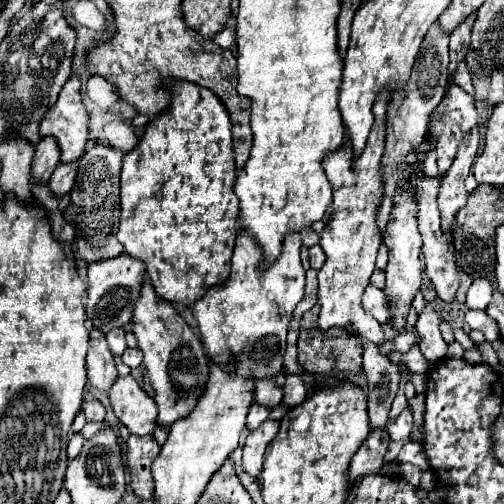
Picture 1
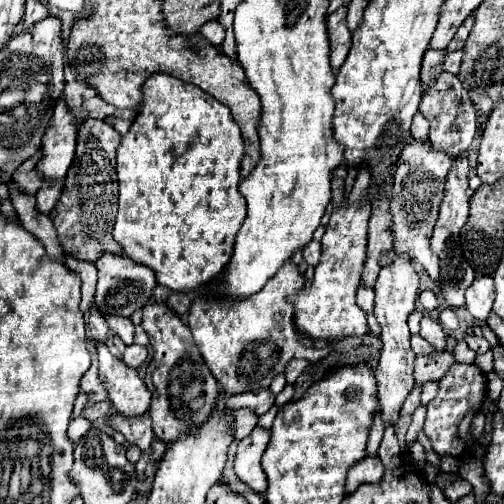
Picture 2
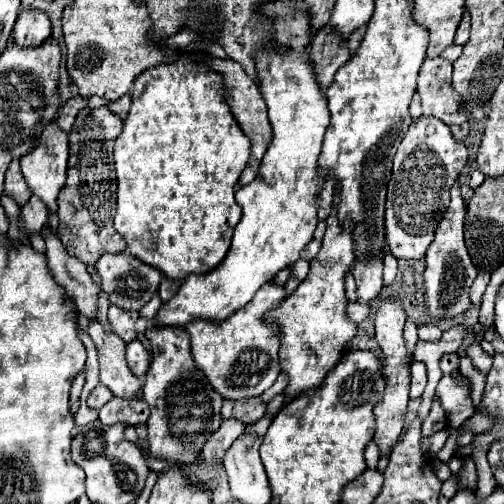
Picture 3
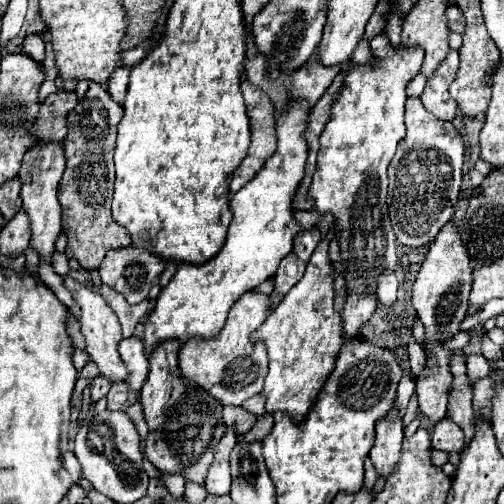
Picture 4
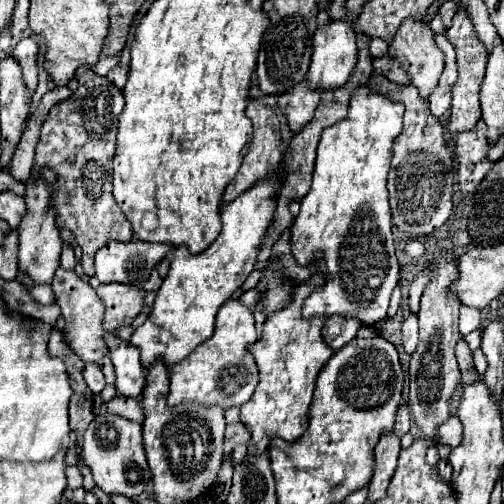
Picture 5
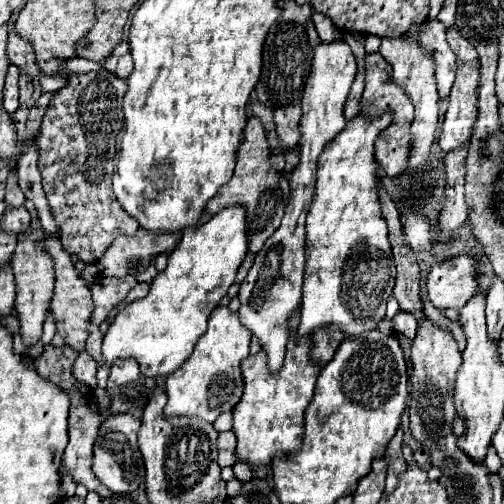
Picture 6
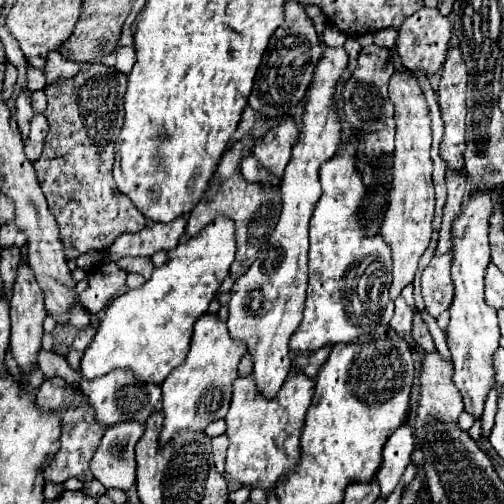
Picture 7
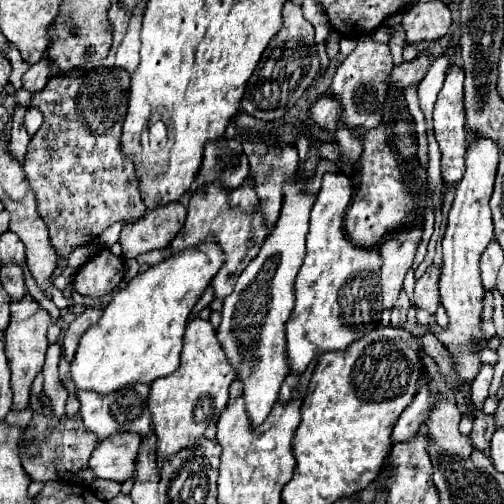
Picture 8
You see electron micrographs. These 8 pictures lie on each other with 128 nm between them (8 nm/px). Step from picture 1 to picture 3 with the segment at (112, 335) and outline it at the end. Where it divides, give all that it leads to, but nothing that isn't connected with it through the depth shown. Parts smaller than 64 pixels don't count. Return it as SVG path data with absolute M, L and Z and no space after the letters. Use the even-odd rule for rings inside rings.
M114 304L110 306L108 310L108 322L110 326L114 328L114 332L124 340L124 342L130 342L136 338L136 320L138 320L138 312L126 312L122 308L116 308Z

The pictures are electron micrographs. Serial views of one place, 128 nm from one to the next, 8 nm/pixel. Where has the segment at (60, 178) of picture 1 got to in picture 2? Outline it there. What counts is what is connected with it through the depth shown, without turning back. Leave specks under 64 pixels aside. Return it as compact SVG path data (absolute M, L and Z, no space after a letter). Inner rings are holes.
M44 182L42 188L36 192L36 210L40 214L50 214L50 210L54 208L60 192L62 192L60 182Z

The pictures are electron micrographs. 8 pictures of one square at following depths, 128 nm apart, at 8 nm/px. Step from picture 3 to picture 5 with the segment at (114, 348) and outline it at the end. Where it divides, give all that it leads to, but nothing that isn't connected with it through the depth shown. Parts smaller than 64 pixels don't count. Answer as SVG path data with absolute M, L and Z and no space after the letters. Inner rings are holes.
M58 268L52 280L52 290L56 296L56 304L62 310L62 318L66 322L64 326L64 334L66 334L66 344L84 360L84 362L94 362L98 364L98 360L108 352L106 342L102 340L104 328L102 328L102 320L104 320L104 304L100 302L100 298L96 296L94 288L84 282L76 270L66 270L66 268Z

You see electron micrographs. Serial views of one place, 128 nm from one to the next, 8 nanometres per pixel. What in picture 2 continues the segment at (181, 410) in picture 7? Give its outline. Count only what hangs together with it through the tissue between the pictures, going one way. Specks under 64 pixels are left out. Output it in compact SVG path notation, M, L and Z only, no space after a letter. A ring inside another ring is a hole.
M290 260L268 280L268 284L252 296L252 300L242 302L226 302L216 298L196 298L188 312L188 326L196 340L196 346L208 364L210 372L222 386L226 394L242 394L242 392L258 392L268 388L270 382L284 372L286 364L292 358L306 358L310 362L318 362L326 358L330 350L348 352L360 344L382 348L380 338L374 334L366 334L362 338L344 338L340 342L324 344L322 340L312 342L308 338L300 338L298 330L292 324L292 304L288 304L288 296L300 292L304 288L304 278L298 272L298 266Z

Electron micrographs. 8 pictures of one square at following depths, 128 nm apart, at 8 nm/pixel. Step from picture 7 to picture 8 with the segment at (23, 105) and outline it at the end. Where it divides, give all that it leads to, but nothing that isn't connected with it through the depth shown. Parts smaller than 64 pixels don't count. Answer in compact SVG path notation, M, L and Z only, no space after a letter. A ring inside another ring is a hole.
M16 106L14 114L12 114L12 126L10 126L10 140L8 140L8 148L10 148L10 154L22 164L24 162L24 156L26 156L26 148L28 148L28 142L30 142L30 136L24 128L24 112L26 108L22 106Z

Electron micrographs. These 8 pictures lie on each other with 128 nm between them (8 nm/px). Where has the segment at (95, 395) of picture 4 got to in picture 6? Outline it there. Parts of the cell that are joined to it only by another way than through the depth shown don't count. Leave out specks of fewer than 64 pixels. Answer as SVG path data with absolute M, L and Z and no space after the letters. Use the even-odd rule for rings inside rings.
M80 350L78 352L78 358L72 366L72 374L76 380L88 384L90 388L96 388L96 360L86 352L86 350Z

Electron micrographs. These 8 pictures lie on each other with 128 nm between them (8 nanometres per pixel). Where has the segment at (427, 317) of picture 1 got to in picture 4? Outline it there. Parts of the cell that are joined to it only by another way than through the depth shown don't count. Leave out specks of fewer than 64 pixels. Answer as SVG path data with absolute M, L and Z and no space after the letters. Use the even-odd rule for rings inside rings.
M458 332L452 340L448 340L448 348L452 352L460 352L468 342L470 342L470 334L468 332Z

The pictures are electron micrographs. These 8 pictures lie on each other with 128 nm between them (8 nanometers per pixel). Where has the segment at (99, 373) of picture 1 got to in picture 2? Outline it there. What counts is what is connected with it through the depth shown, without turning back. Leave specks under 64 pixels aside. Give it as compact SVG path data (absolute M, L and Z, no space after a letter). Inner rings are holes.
M92 304L90 308L90 318L88 318L88 334L92 340L106 340L108 336L108 324L104 320L104 316L100 316L100 312L96 312L96 306Z

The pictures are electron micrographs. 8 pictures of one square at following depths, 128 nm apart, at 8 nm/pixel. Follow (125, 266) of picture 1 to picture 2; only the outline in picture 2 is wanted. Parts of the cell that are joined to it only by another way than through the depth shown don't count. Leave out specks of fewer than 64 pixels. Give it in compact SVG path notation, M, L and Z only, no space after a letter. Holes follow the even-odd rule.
M104 254L96 260L98 268L98 284L96 284L96 306L102 316L132 316L136 310L144 308L152 298L152 290L156 288L156 276L150 268L128 260L124 254Z

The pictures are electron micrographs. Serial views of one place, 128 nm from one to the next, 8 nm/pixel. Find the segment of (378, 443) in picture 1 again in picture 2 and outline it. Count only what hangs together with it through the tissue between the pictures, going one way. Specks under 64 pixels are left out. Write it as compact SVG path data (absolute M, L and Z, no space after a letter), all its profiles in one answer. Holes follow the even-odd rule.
M366 456L360 464L356 464L350 472L348 472L348 480L346 480L346 492L352 494L360 484L378 484L382 480L384 468L382 462L378 460L378 456Z

